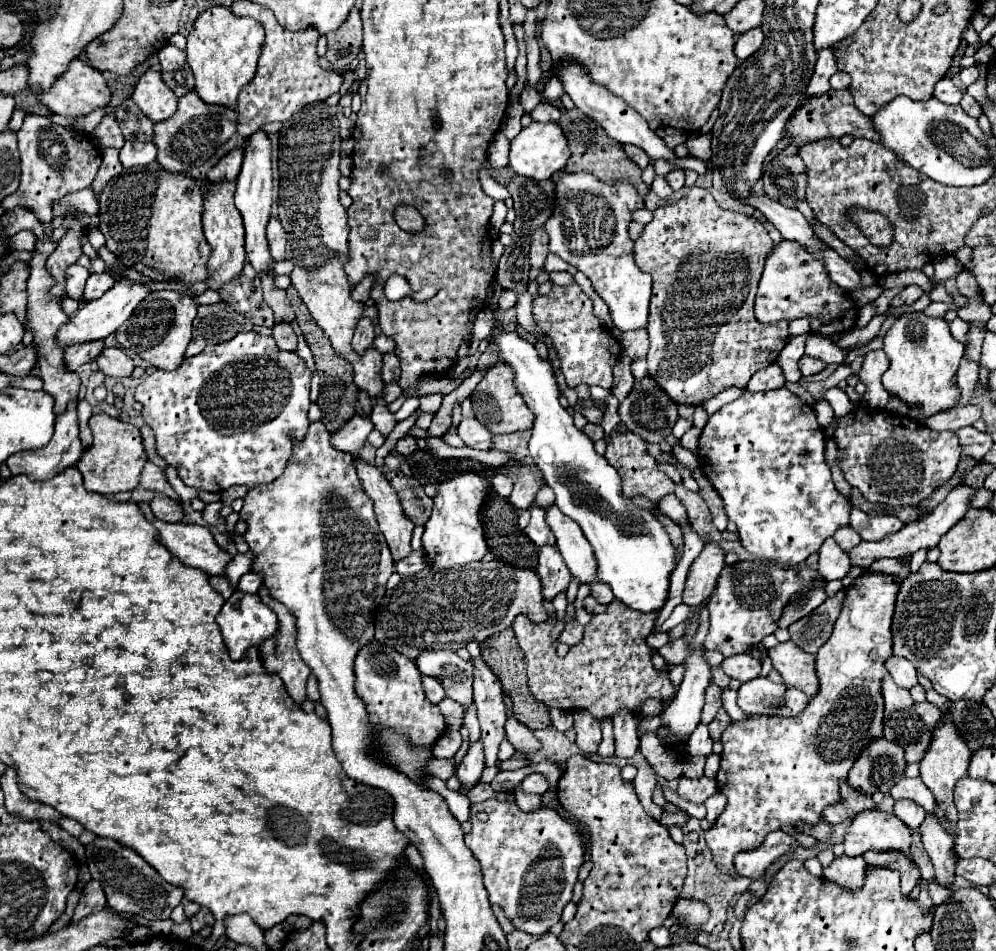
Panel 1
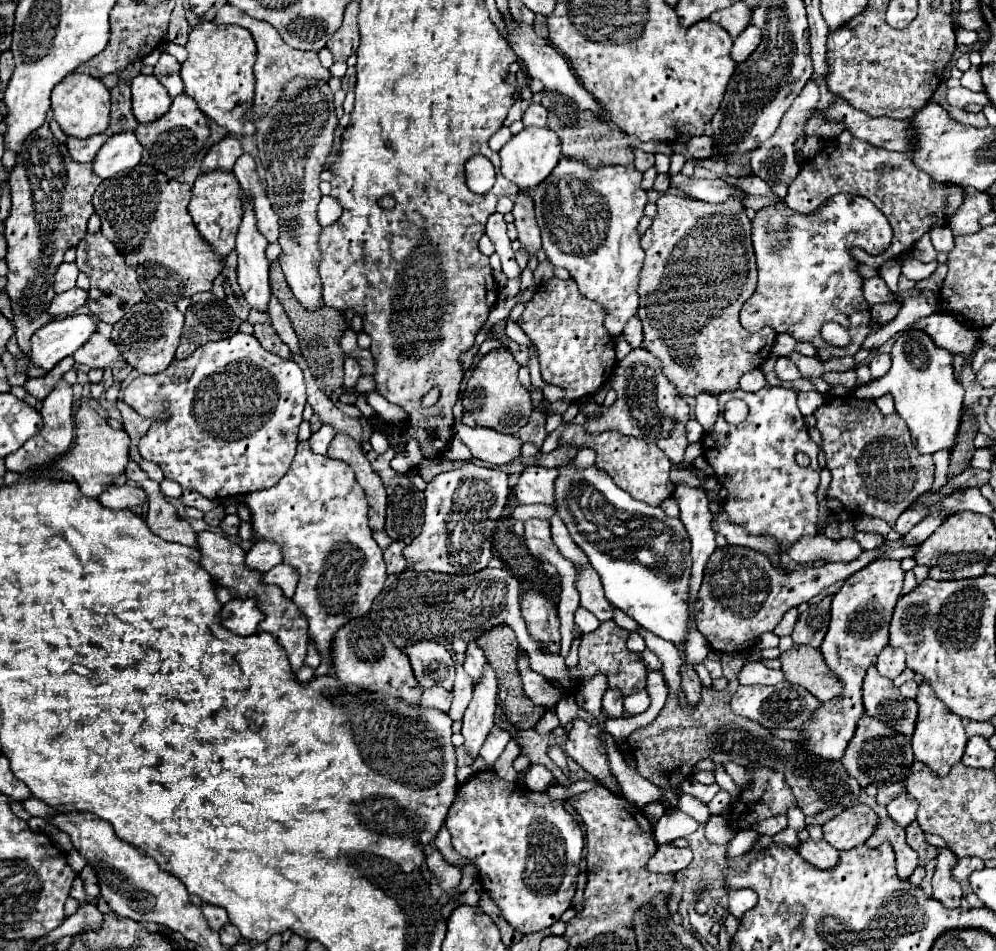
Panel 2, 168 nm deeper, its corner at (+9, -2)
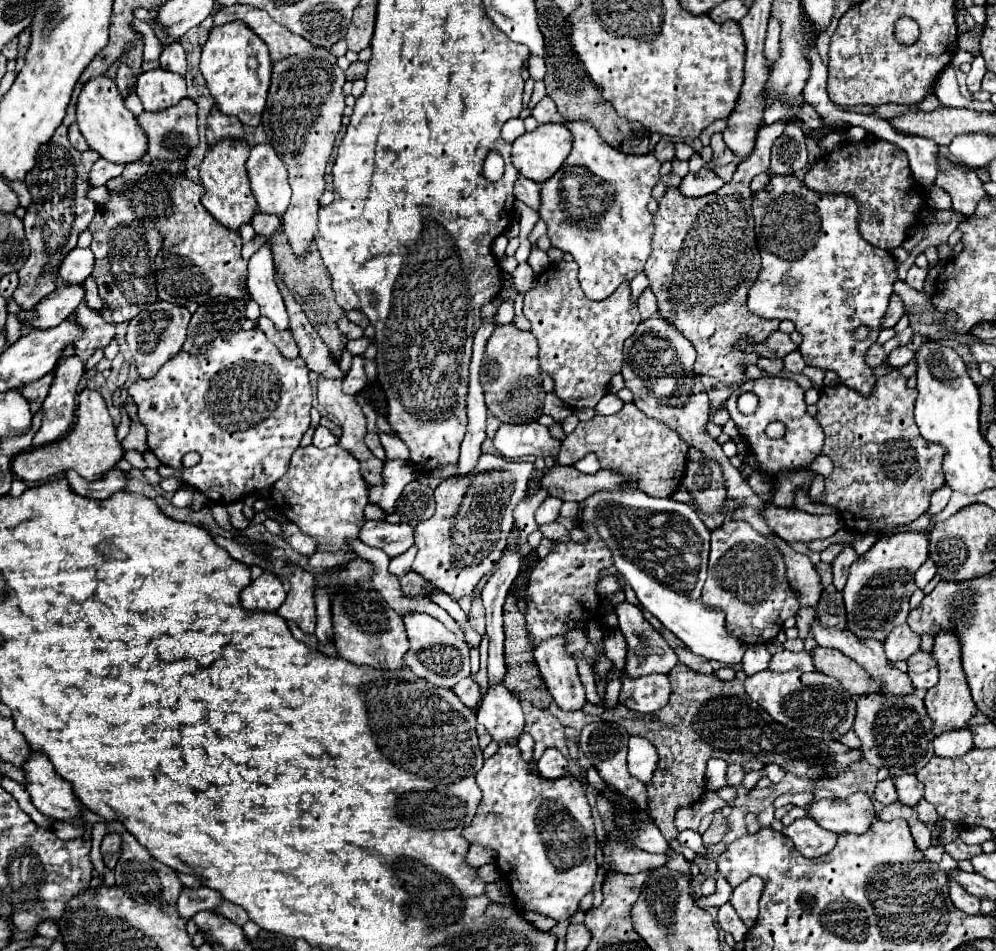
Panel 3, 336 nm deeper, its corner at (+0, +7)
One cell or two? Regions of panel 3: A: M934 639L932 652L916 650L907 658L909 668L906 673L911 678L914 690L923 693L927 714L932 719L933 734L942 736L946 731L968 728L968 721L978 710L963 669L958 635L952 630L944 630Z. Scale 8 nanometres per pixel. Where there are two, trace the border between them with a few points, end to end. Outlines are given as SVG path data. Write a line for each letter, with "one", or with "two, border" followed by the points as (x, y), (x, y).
A: two, border (932, 652), (931, 654), (938, 666), (938, 680), (923, 693)

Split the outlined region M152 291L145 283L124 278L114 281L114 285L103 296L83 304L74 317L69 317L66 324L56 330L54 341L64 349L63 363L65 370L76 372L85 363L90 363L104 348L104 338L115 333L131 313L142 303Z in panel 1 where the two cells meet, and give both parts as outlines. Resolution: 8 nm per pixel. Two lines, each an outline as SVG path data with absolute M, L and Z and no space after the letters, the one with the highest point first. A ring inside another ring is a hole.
M124 278L114 281L114 285L112 285L108 292L95 300L83 304L82 308L73 314L73 318L69 317L66 324L61 325L56 330L54 339L56 345L62 349L67 349L67 347L76 344L94 342L107 338L110 334L115 333L123 322L126 322L127 318L131 316L131 313L138 307L139 303L142 303L151 292L145 283L143 284L138 280Z
M104 340L76 344L64 349L63 363L65 370L76 372L85 363L90 363L104 348Z

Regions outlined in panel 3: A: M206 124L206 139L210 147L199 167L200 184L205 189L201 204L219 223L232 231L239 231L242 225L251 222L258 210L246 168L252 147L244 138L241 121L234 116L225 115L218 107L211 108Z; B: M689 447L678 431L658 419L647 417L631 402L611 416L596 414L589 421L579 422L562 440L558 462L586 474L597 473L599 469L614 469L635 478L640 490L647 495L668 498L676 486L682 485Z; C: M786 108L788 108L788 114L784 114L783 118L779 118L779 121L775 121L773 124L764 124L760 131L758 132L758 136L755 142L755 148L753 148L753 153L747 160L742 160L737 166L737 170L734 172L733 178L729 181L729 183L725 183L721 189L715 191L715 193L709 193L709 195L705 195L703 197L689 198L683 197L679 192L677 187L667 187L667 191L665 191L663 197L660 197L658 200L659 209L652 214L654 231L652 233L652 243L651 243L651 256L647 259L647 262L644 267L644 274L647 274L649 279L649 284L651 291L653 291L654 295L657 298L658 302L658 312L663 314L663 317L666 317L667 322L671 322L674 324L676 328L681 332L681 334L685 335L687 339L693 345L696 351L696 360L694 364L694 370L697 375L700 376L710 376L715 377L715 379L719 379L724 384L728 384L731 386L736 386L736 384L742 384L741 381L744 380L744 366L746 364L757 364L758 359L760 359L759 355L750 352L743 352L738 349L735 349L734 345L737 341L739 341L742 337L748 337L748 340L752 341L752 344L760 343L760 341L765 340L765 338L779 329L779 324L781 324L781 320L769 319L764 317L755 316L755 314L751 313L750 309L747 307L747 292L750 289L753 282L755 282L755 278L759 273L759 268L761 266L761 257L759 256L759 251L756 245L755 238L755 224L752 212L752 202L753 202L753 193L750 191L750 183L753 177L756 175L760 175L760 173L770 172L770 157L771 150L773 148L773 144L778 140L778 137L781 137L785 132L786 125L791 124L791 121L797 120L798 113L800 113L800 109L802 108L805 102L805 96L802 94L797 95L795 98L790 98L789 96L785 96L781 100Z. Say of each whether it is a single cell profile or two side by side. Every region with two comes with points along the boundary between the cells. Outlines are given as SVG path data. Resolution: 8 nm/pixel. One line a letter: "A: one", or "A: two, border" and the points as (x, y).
A: two, border (244, 138), (227, 137), (217, 140), (210, 146)
B: two, border (572, 466), (585, 454), (592, 452), (597, 457), (602, 468)
C: one

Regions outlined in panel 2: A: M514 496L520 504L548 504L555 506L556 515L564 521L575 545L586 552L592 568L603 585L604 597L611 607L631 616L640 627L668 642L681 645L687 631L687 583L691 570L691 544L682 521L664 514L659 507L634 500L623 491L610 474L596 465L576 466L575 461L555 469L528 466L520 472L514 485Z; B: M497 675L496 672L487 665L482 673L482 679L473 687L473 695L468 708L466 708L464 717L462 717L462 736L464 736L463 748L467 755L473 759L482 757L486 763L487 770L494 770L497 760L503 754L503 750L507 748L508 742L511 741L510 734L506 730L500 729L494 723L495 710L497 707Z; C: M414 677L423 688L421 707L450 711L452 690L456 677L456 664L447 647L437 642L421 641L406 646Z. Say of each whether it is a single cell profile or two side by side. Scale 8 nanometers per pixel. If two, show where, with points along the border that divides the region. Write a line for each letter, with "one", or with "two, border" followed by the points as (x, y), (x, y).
A: two, border (555, 468), (557, 472), (553, 482), (555, 505)
B: two, border (494, 724), (481, 745), (479, 750), (480, 756)
C: two, border (423, 689), (437, 684), (451, 691)

